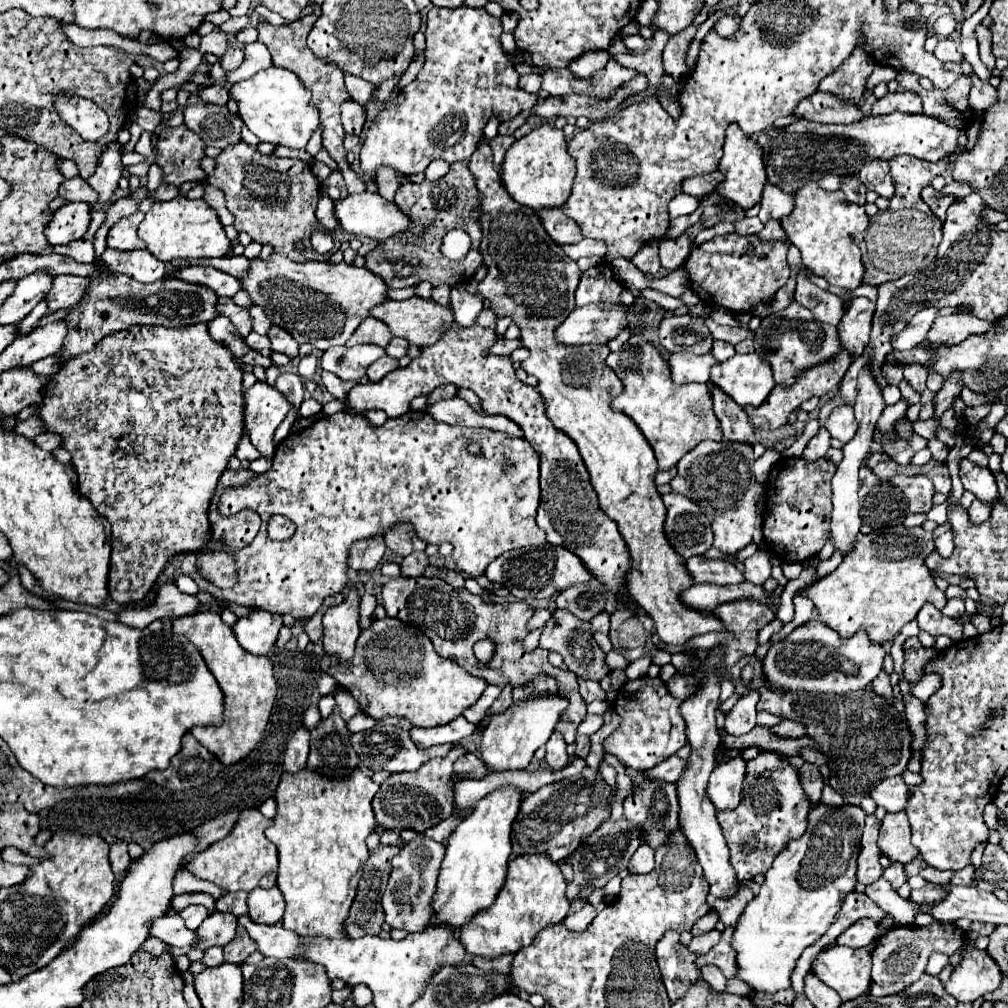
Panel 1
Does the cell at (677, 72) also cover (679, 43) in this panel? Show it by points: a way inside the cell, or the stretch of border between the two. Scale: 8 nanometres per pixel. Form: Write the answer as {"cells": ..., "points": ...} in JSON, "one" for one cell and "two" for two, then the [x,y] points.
{"cells":"one","points":[[679,57]]}

